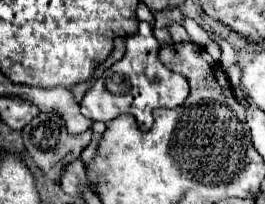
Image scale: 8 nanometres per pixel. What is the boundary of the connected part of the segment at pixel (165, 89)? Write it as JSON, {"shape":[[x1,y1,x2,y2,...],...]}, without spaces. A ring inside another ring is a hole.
{"shape":[[140,22,138,32,126,38,126,54,122,60,106,68,106,72,88,88,80,102,80,110,90,120,110,122,118,114,132,114,138,122,140,130,152,128,152,110,154,108,176,108,188,96,188,82,184,76,168,70,158,60,158,40,152,34,152,26,148,22],[120,78,120,84,116,82]]}

